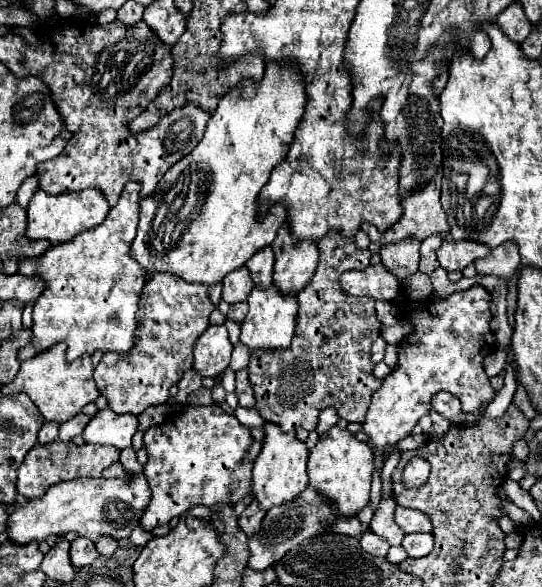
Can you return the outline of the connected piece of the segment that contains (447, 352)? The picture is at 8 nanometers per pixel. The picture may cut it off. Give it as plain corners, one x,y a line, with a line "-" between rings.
381,264
369,266
365,270
351,270
345,276
341,276
339,282
341,282
343,292
347,292
351,296
373,296
377,300
389,300
389,302
397,300
398,312
400,314
405,312
405,319
411,320
413,326
415,326
415,330
399,342
399,366
395,370
391,370
391,374
383,380
383,386
373,394
365,422
361,424
363,432
369,436
367,444
373,452
381,452
383,456
387,456
391,452
391,448
387,448
387,446
395,446
399,440
407,438
411,434
413,426
417,424
417,420
430,413
431,398
439,390
451,392
451,390
455,390
455,384
459,384
457,386
457,394
459,394
459,388
465,386
467,382
471,382
471,384
479,386
479,390
475,390
475,392
493,394
493,388
489,386
489,380
485,378
485,370
483,370
483,348
493,348
490,344
495,344
496,341
491,328
489,328
491,298
489,298
489,292
481,284
475,284
469,290
463,290
463,292
455,292
455,294
451,294
449,298
443,298
443,300
429,299
429,301
425,300
422,303
418,301
418,304
413,302
412,307
411,301
407,303
403,297
402,282
397,282
393,278
393,274
389,274
385,270
385,266
381,266

